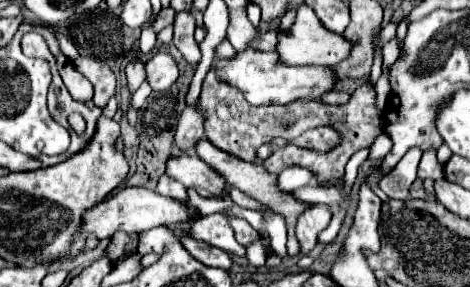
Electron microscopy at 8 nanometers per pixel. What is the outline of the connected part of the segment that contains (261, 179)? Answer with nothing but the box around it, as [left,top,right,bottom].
[195,138,307,257]

